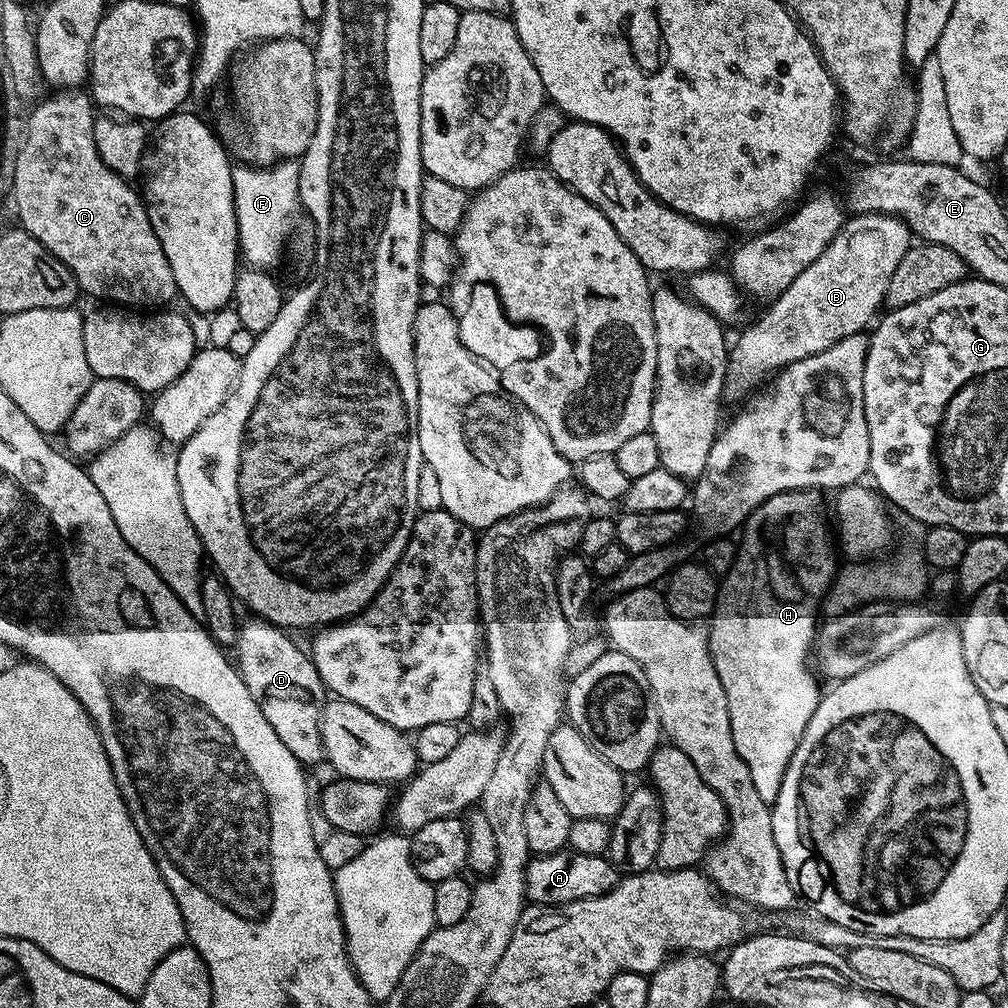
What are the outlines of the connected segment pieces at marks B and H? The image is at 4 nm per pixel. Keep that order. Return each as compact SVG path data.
M865 212L845 219L834 242L786 286L782 295L771 301L769 312L762 313L760 320L737 338L736 344L734 340L728 353L725 397L736 400L763 376L771 377L787 364L810 358L810 354L850 338L850 334L864 332L881 311L890 274L906 258L913 243L912 232L899 216Z
M811 488L774 494L774 498L762 502L762 506L752 512L742 528L744 541L738 544L736 566L719 585L716 606L710 617L712 628L707 629L714 670L718 670L722 690L726 690L734 746L738 754L742 754L742 762L746 762L762 802L769 806L778 798L786 766L806 730L806 722L810 722L814 710L818 710L822 695L821 681L810 667L810 653L818 631L816 608L818 612L838 567L828 545L824 500L820 496L823 495Z

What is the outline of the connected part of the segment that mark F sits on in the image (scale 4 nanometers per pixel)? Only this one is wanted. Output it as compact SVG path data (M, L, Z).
M281 160L268 168L257 168L240 162L232 169L232 185L240 239L239 255L243 263L254 268L275 269L284 252L286 256L286 245L294 232L292 223L296 220L296 211L299 213L302 208L299 163Z

